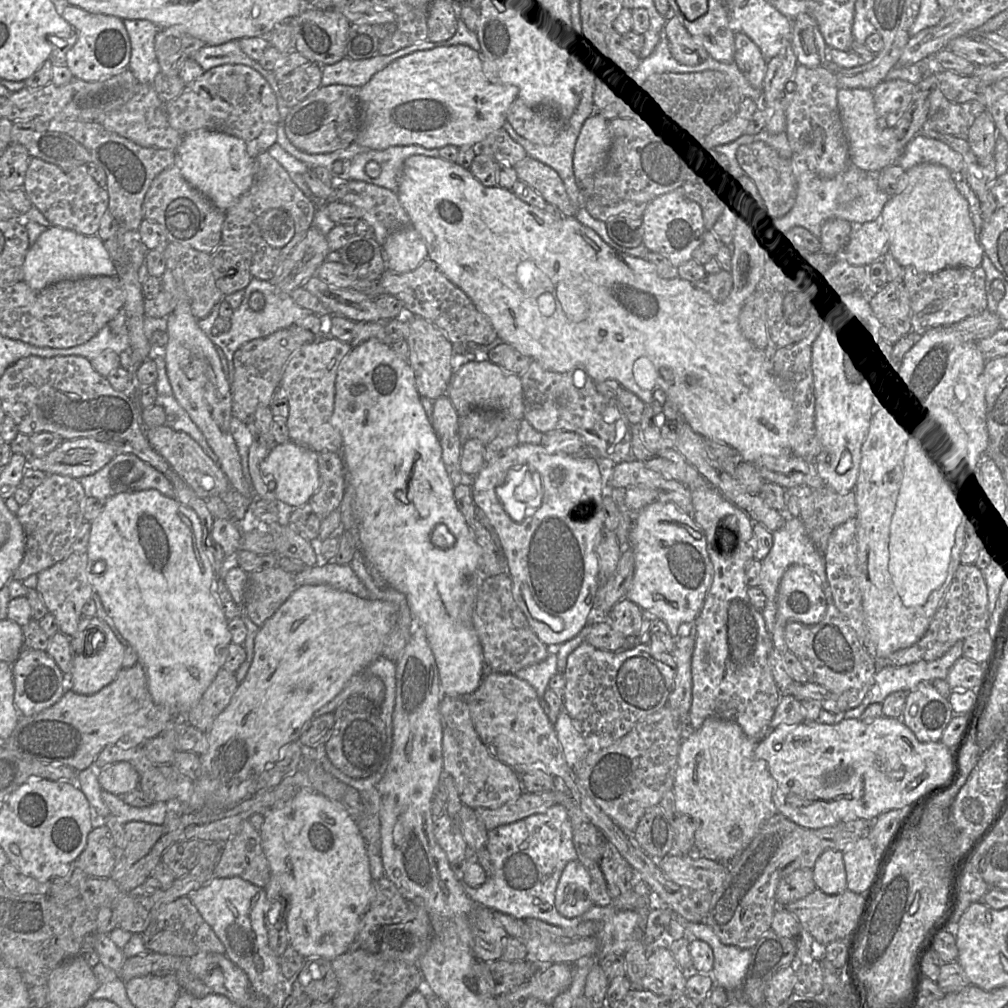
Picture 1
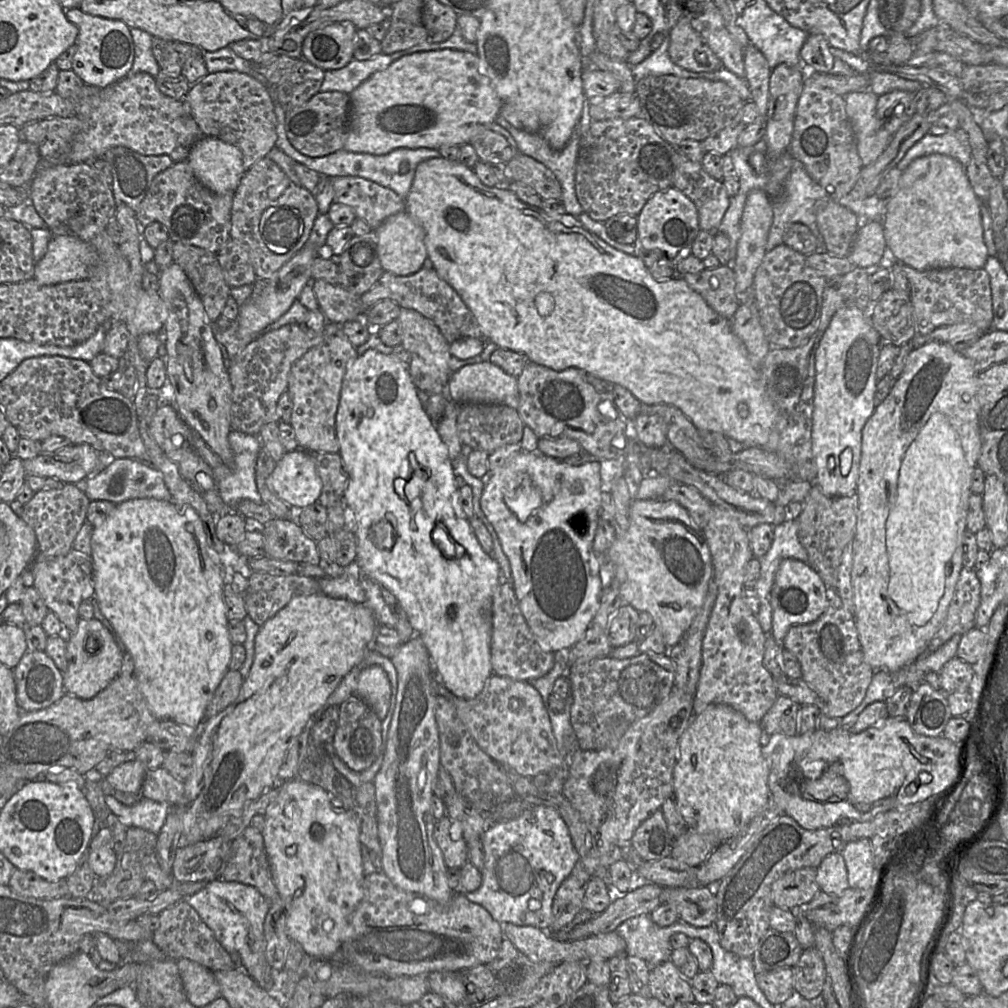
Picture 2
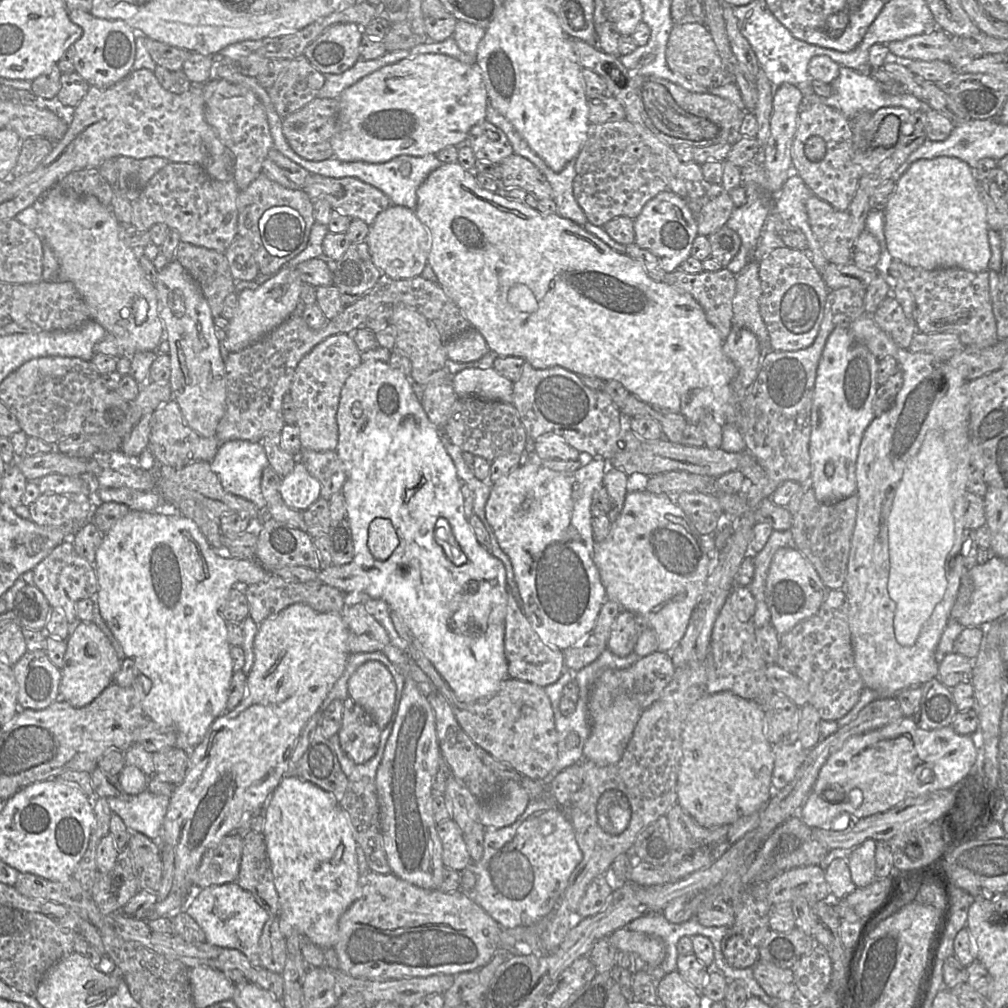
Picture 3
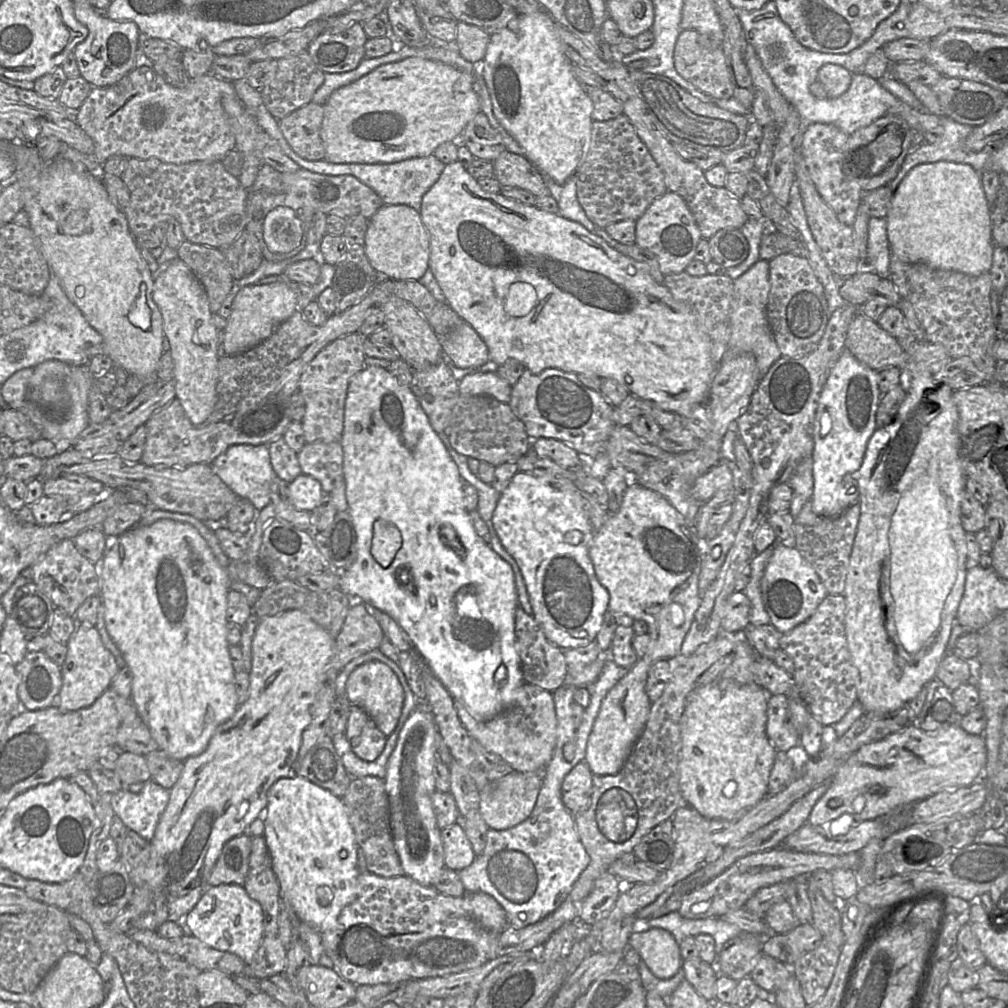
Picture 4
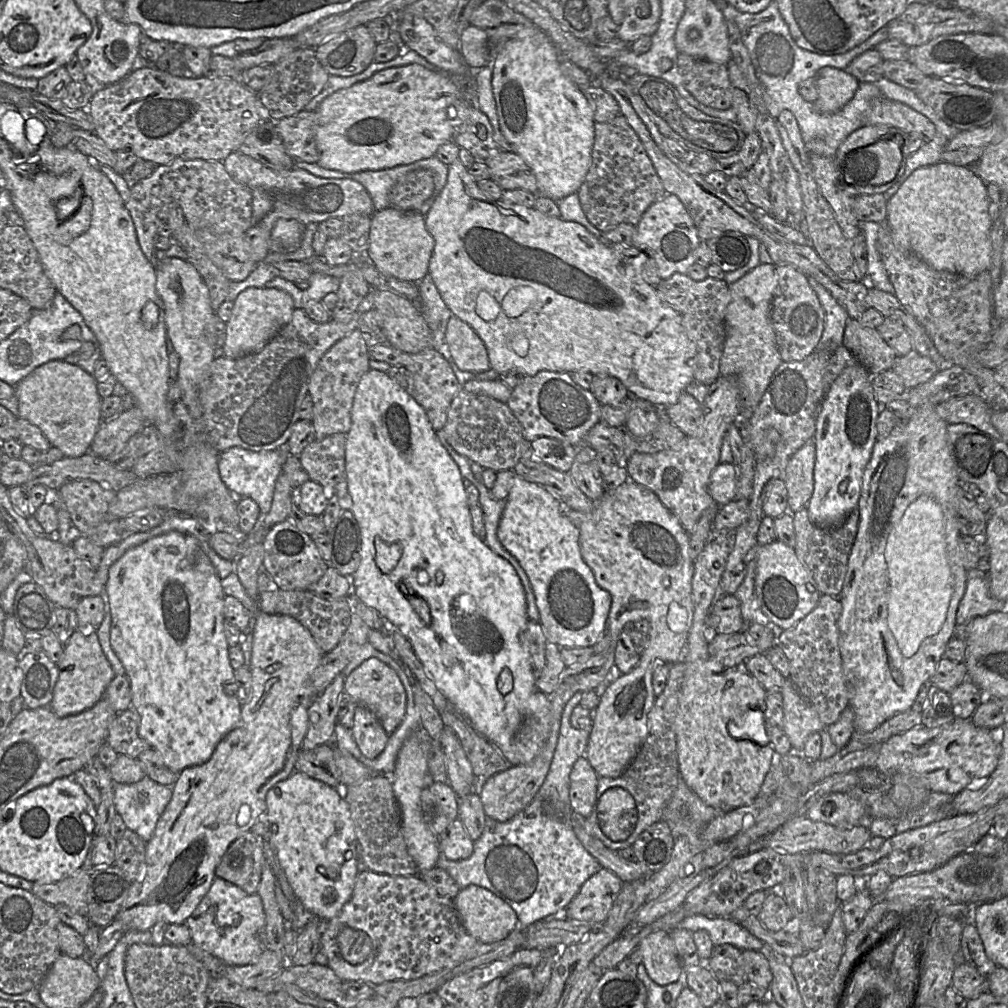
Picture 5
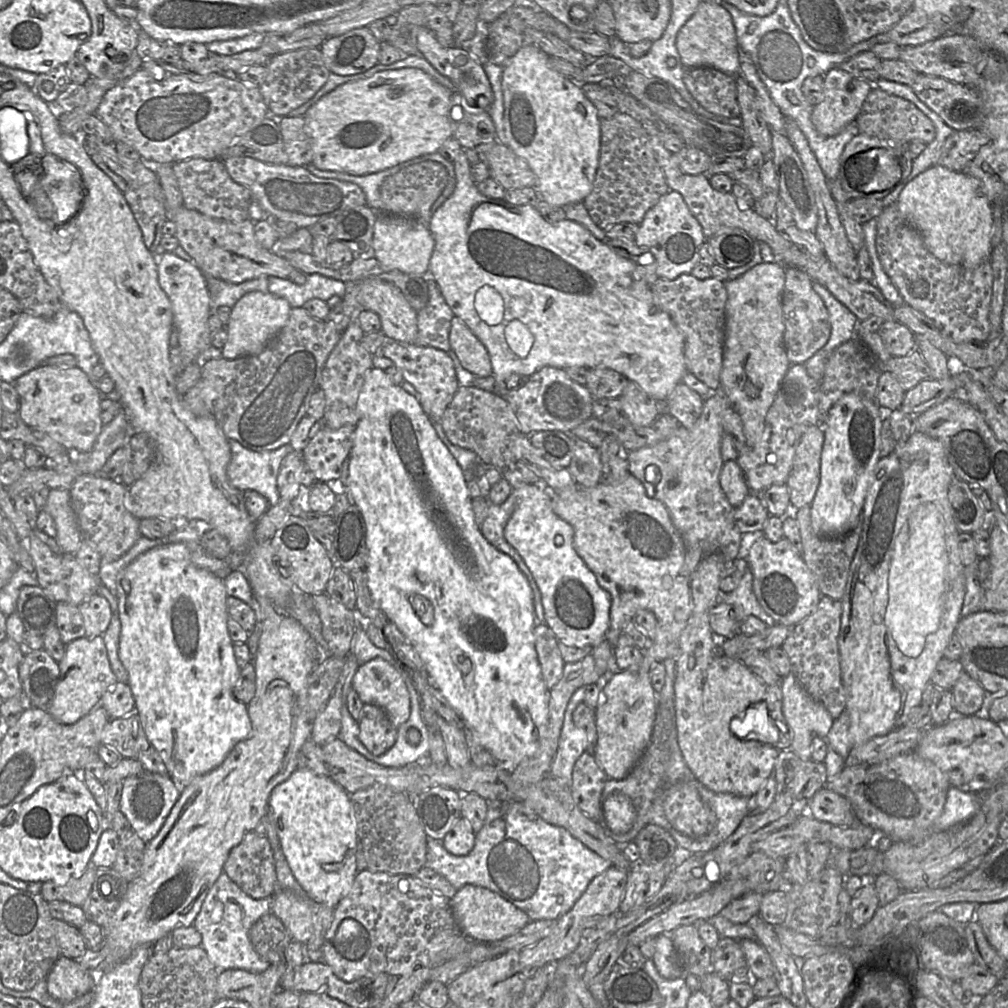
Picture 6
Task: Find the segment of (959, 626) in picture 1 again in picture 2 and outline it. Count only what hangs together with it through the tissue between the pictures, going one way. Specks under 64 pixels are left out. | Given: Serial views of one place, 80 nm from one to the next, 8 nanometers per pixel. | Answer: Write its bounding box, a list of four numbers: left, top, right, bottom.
[927,567,981,652]

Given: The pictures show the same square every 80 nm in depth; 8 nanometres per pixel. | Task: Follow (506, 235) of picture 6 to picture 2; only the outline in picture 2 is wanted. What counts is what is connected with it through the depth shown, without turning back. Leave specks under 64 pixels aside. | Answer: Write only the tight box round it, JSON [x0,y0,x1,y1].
[405,157,776,446]

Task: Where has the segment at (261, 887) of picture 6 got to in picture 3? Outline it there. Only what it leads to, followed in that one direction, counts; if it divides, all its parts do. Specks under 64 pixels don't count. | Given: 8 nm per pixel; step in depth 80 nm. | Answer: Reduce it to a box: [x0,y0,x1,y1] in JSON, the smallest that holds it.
[192,833,243,889]

